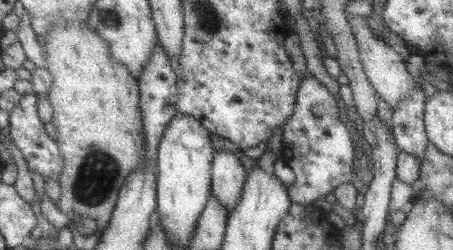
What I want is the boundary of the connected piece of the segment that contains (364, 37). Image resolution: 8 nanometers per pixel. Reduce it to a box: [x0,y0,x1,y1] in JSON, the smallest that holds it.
[349,16,417,109]

